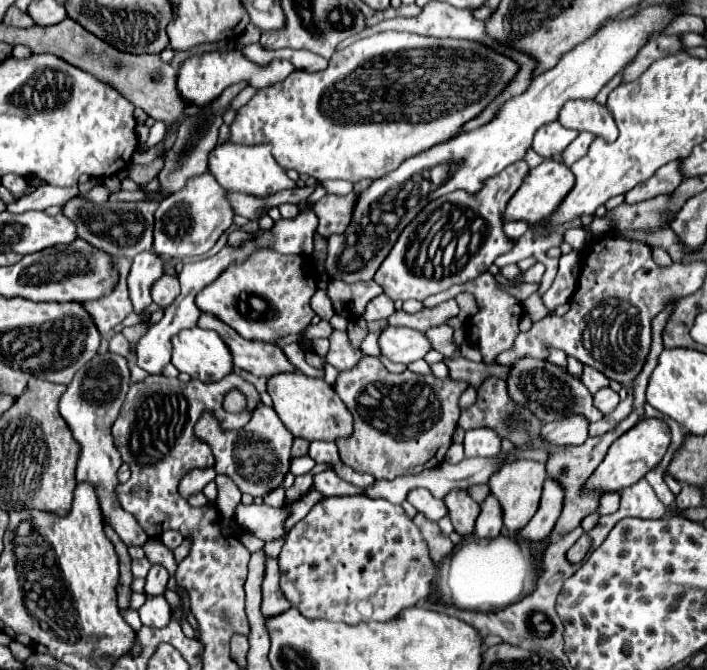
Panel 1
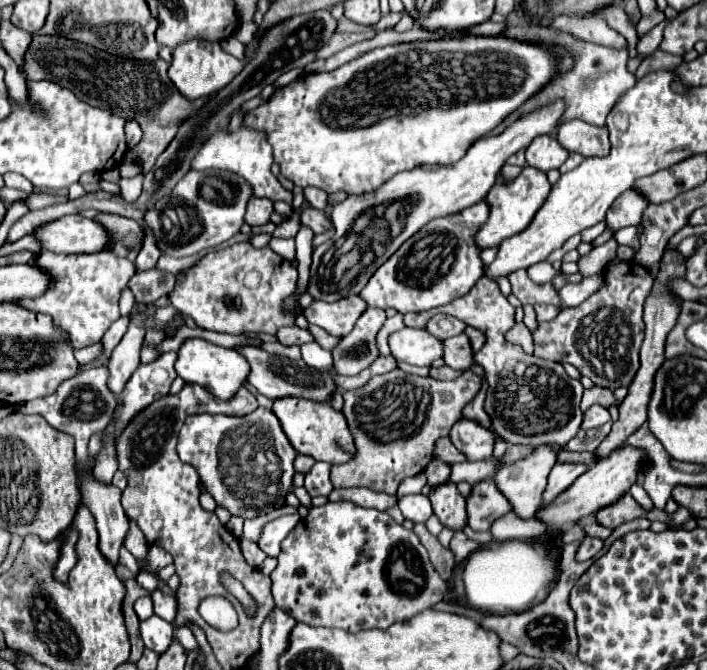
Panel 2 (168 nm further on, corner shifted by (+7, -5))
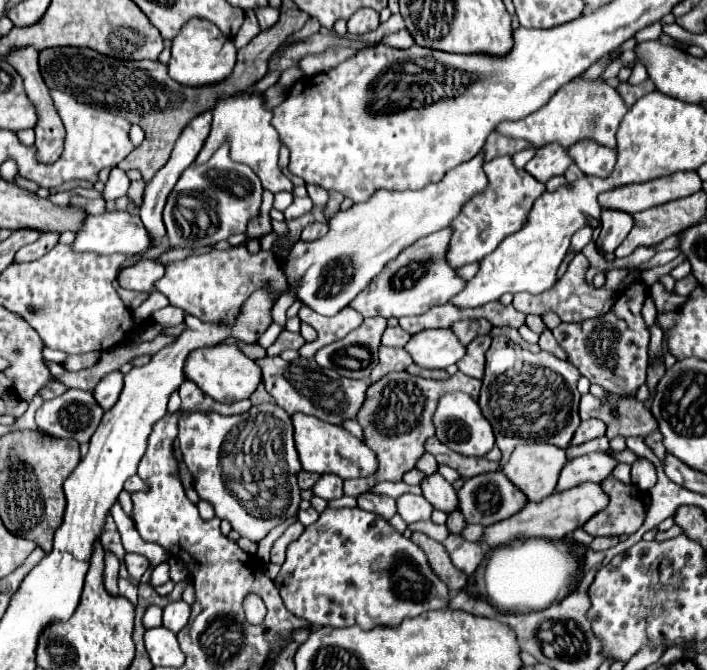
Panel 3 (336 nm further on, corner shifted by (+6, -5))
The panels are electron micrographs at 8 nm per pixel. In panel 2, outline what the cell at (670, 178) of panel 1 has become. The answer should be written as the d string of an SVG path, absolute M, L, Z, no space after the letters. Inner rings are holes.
M634 190L624 192L610 206L610 210L606 214L606 226L612 230L612 234L626 226L638 226L644 208L646 208L646 200L642 200L642 196L638 196L638 192L634 192Z

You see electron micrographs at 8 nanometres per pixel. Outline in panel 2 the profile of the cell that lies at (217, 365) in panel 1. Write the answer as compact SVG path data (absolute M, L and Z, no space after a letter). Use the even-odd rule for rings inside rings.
M188 338L188 340L184 340L184 344L178 350L176 372L184 382L200 384L202 388L206 388L216 398L230 400L238 392L238 388L246 382L246 378L250 374L250 364L234 348L216 346L216 344L210 344L210 342L202 340L202 338Z

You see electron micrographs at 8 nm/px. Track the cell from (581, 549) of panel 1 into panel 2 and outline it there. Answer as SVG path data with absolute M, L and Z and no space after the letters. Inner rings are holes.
M588 536L588 538L582 540L582 544L580 544L576 556L578 556L580 560L594 558L594 556L602 550L602 546L604 546L604 540L600 540L600 538L596 538L596 536Z

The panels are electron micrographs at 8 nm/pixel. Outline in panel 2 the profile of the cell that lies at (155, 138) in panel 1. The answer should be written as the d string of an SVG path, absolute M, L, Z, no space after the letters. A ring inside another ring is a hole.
M136 176L130 180L124 180L124 178L120 180L120 192L126 202L134 202L140 196L140 190L142 190L142 176Z

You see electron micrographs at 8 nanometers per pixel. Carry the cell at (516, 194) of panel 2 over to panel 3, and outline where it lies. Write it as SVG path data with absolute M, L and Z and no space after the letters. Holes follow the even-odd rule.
M509 156L493 158L485 162L483 168L487 172L489 186L485 188L485 192L473 196L463 206L461 214L451 222L455 232L449 244L447 260L453 268L483 260L483 256L491 254L503 238L523 228L523 224L527 222L527 212L533 208L535 200L545 192L545 184L539 184L539 180L535 180L529 172L517 170Z

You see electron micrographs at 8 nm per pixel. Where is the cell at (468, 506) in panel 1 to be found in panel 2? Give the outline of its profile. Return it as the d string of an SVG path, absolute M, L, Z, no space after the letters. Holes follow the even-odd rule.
M446 482L430 490L428 494L434 514L440 522L452 530L462 530L466 526L466 500L456 490L456 484Z

